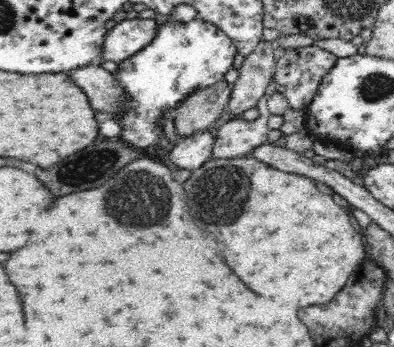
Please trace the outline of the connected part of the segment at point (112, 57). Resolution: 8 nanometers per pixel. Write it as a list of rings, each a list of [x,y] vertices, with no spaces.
[[[124,19],[104,36],[102,59],[106,62],[122,63],[140,52],[156,38],[158,22],[155,19]]]

